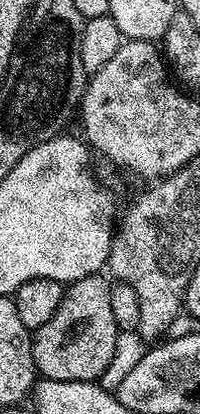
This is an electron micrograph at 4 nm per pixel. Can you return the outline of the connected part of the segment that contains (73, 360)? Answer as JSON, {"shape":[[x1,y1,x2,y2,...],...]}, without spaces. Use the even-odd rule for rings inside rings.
{"shape":[[91,274,88,278,82,278,81,280,70,283,70,285,64,289,63,299,57,308,57,312,53,314,52,319,48,320,45,324,41,324,41,328,39,330,34,331,31,340,35,369,43,378,57,380,58,382,94,382,98,380,98,378,101,377,101,375,109,368,109,360,113,360,113,352,117,348,117,336,119,335,117,320,113,320,113,303,109,300,111,288,112,283,110,281,106,282,106,280,103,279,103,276,100,276,99,274]]}

